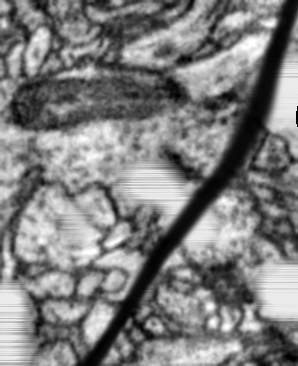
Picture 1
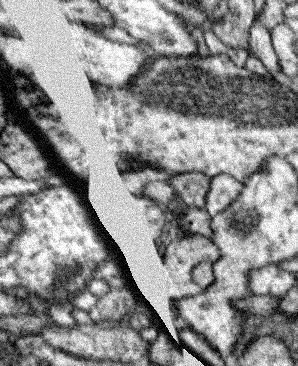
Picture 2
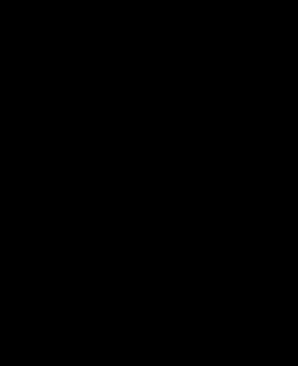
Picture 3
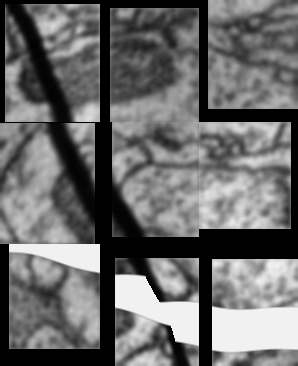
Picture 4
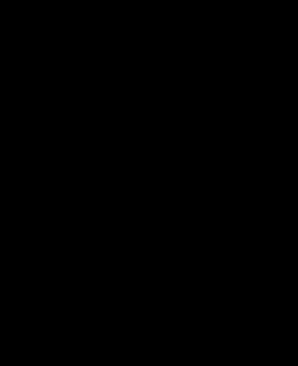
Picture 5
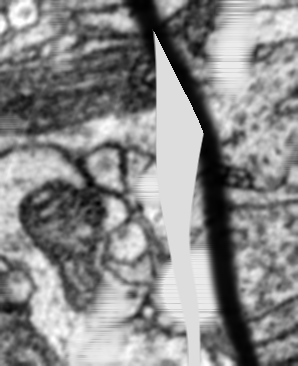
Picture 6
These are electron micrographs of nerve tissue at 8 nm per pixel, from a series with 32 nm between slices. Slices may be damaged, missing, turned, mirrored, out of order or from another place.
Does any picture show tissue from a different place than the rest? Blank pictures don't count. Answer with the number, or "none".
none

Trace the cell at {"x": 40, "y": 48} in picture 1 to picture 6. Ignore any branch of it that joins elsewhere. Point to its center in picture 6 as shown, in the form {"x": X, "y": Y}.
{"x": 22, "y": 13}

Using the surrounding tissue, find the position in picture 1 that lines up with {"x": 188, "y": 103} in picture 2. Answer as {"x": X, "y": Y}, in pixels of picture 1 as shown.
{"x": 130, "y": 109}

